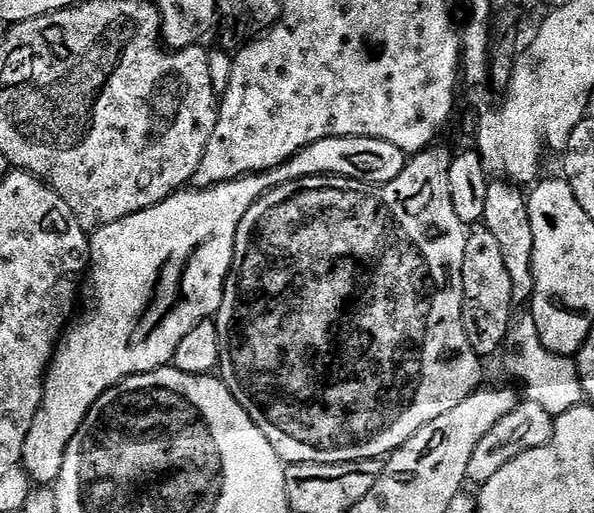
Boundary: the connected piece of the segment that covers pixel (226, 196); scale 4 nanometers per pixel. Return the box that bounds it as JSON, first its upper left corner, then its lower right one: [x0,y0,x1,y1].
[22,137,406,487]

